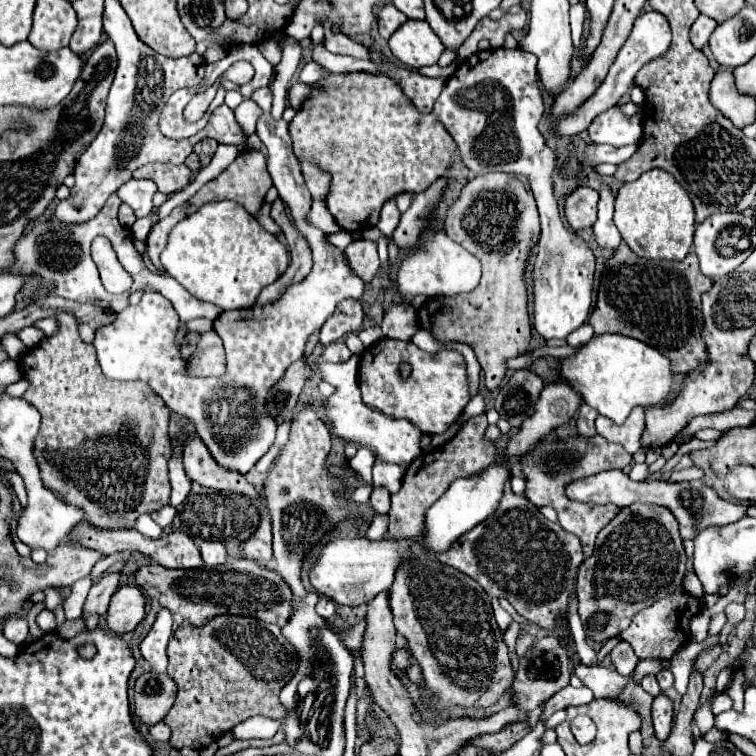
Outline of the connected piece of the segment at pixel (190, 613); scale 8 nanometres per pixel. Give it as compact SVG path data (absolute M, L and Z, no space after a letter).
M231 559L225 565L213 569L165 569L161 565L143 565L137 573L137 585L147 593L147 597L157 599L171 613L181 615L191 625L203 625L209 617L217 615L251 615L263 619L265 623L275 623L279 627L287 625L293 615L293 593L279 573L261 567L255 561Z

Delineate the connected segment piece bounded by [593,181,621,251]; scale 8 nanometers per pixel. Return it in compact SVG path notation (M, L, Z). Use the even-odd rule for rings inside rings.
M603 181L601 187L599 187L599 217L597 217L597 223L595 223L595 237L597 237L597 243L599 247L607 249L607 251L613 251L619 243L621 243L621 235L613 223L613 203L615 203L615 195L611 191L611 187Z

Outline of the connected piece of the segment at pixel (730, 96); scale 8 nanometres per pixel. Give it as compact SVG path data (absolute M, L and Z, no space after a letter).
M731 71L715 73L715 79L711 81L709 99L739 129L743 129L745 125L755 121L755 97L743 95L737 91Z

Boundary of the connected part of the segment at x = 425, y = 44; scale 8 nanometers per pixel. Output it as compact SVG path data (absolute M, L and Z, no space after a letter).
M405 21L389 39L393 55L411 69L421 69L425 65L435 65L445 47L437 41L433 29L427 21Z

